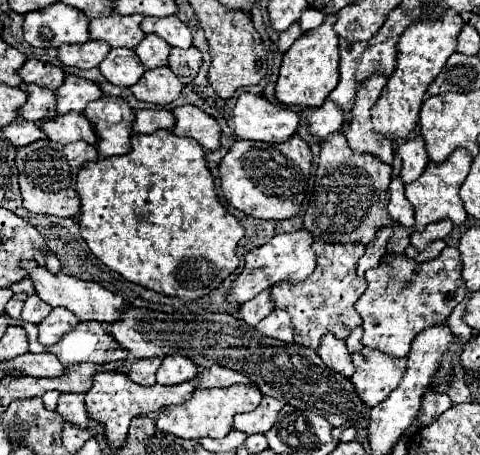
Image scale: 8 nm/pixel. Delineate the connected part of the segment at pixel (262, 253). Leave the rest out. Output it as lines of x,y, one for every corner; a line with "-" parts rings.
297,230
297,232
289,232
289,234
277,234
267,244
251,250
249,254
245,254
245,268
233,280
231,288
225,294
225,300
229,304
243,304
243,302
251,300
253,296
257,296
259,292
269,290
283,280
287,280
291,284
299,284
299,282
307,280
309,274
313,274
313,270
315,270
315,252
313,252
311,244
313,244
313,238
309,236
309,232

